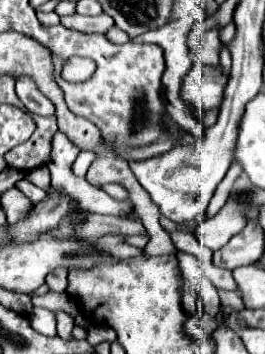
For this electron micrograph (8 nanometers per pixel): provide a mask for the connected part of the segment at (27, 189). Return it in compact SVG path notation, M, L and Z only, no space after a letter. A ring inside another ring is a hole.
M20 179L16 183L16 186L32 203L38 203L38 201L42 201L42 197L46 197L46 193L42 191L42 189L38 189L36 185L32 185L30 181L26 181L26 179Z

